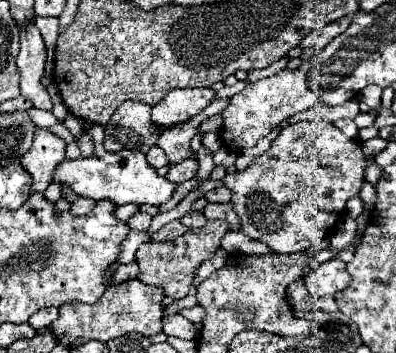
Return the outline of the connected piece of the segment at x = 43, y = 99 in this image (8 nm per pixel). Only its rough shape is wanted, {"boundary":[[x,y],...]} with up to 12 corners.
{"boundary":[[38,28],[20,32],[20,90],[34,108],[52,110],[42,86],[44,50]]}

